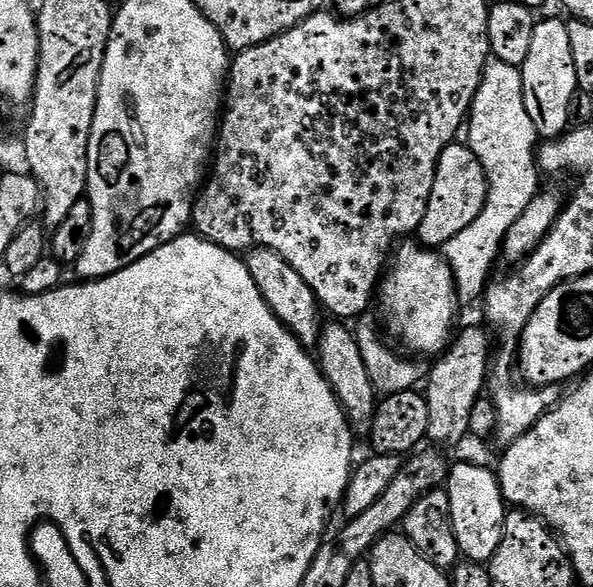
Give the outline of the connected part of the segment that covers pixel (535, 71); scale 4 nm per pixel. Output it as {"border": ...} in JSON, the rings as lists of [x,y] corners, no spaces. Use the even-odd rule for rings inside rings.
{"border":[[[541,19],[534,30],[530,54],[520,68],[522,90],[526,102],[526,114],[534,122],[534,130],[541,141],[555,140],[569,131],[570,98],[577,92],[574,74],[574,53],[570,50],[570,30],[560,20]]]}

